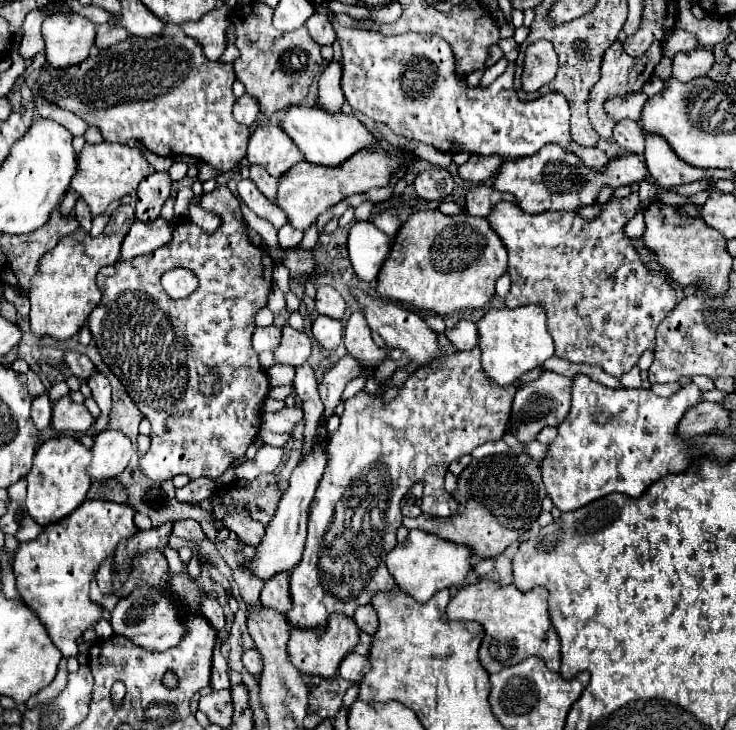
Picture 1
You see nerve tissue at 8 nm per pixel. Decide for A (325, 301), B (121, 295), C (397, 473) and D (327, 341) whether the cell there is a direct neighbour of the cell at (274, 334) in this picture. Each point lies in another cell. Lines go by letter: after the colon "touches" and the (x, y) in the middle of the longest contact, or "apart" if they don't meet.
A: apart
B: touches (251, 341)
C: apart
D: apart

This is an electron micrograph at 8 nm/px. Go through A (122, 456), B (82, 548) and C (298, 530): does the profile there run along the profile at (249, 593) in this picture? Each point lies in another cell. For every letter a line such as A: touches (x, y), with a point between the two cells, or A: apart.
A: apart
B: apart
C: touches (254, 575)

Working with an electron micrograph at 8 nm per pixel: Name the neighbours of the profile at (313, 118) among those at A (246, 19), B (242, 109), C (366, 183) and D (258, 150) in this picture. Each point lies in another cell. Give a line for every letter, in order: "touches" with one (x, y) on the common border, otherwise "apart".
A: touches (295, 105)
B: apart
C: touches (345, 161)
D: touches (292, 140)

